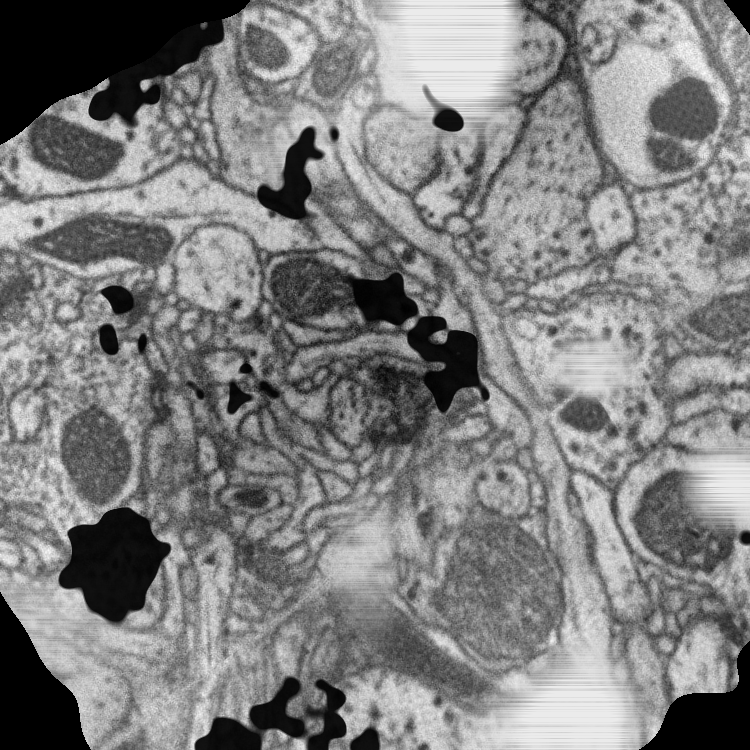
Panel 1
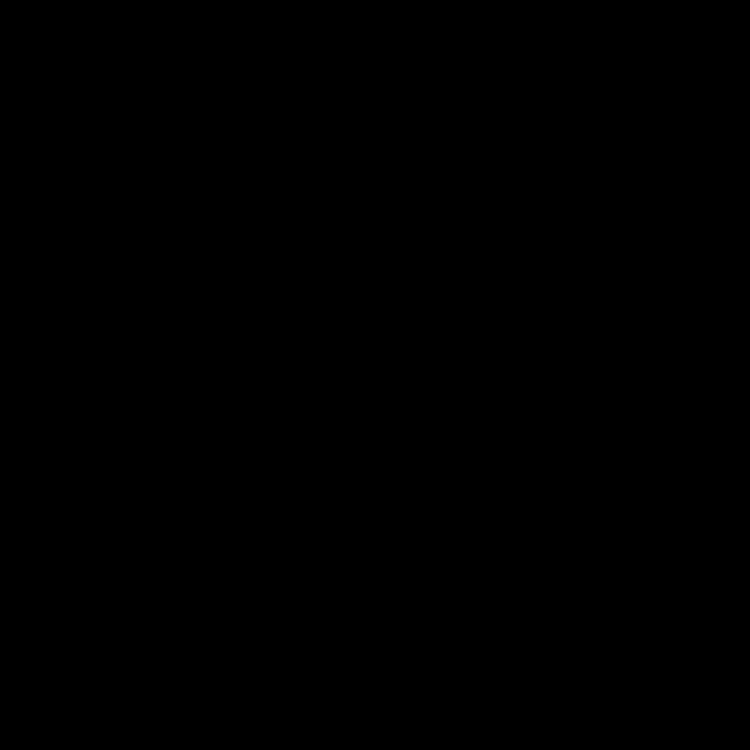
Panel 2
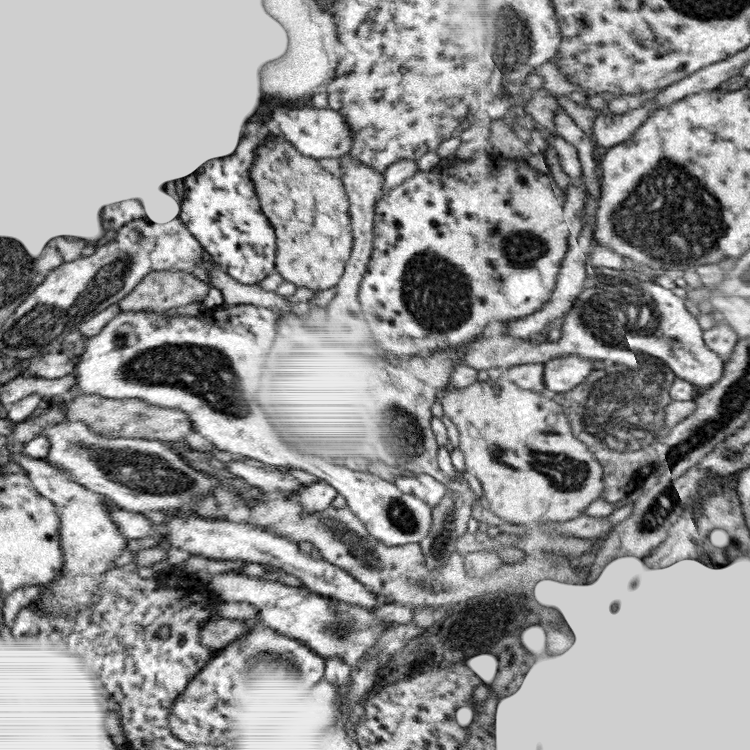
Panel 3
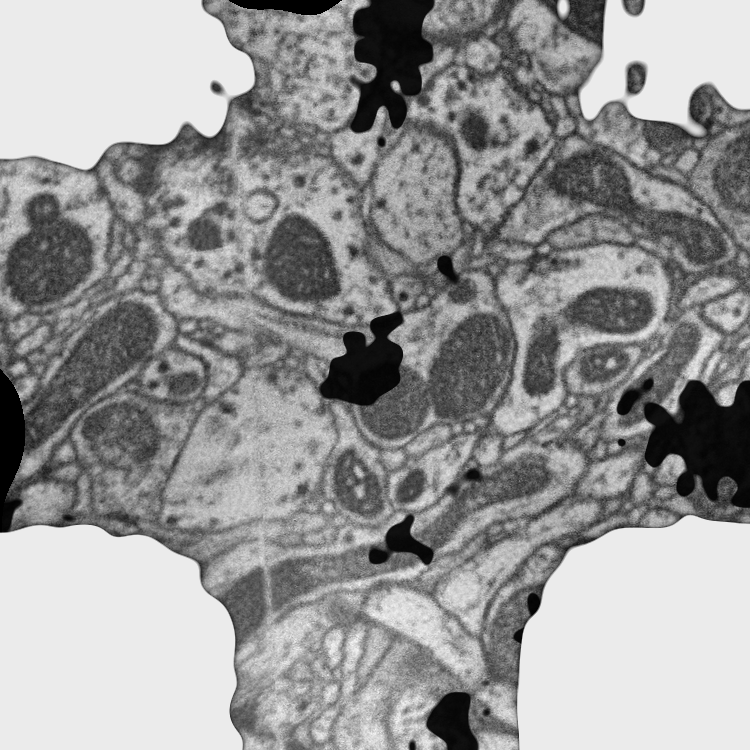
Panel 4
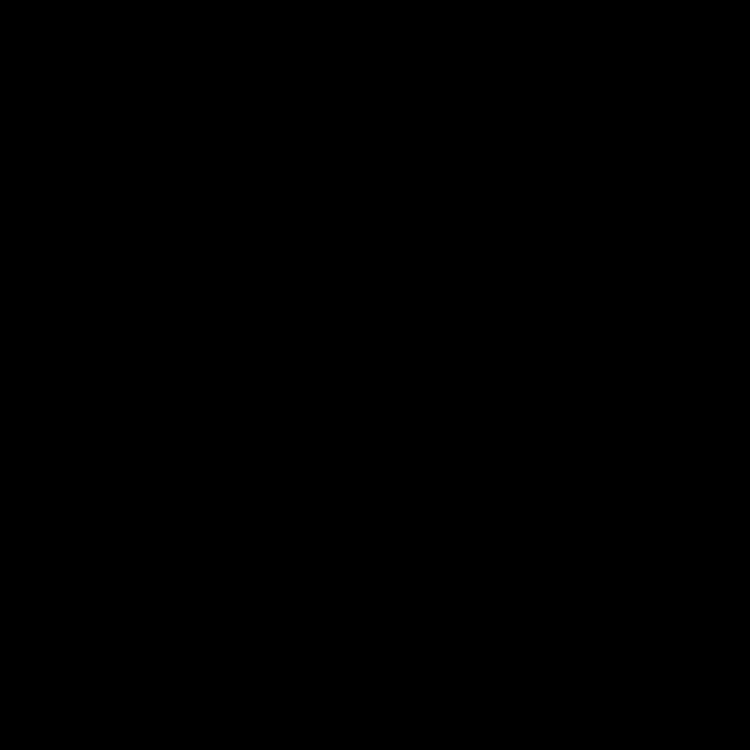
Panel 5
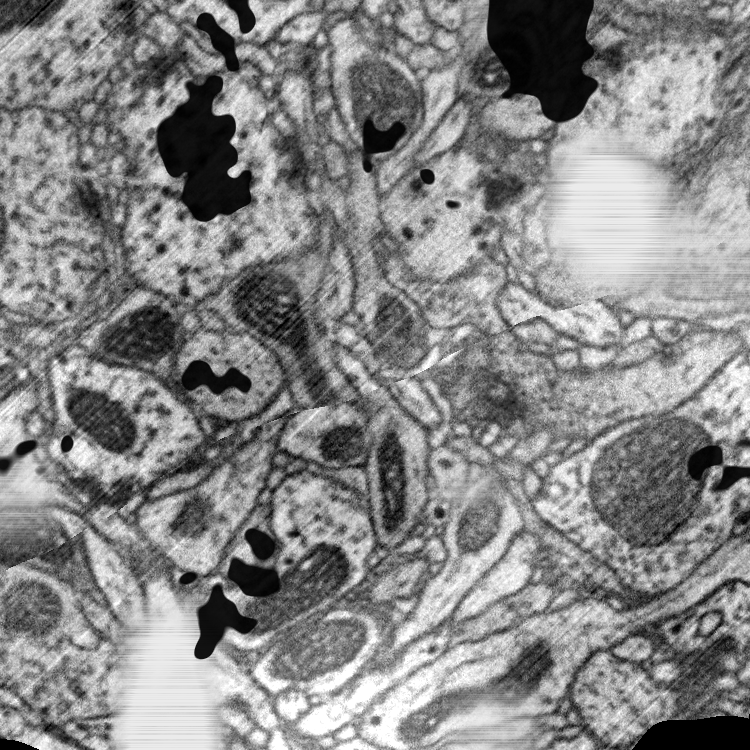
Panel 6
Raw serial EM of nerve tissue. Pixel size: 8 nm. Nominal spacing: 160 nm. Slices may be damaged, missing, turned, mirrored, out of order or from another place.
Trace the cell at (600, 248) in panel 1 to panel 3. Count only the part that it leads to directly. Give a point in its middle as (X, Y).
(316, 133)

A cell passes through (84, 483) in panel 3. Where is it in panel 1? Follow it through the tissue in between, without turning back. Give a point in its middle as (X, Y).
(217, 270)

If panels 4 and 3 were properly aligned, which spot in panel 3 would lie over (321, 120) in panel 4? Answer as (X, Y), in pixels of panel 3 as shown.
(389, 146)

